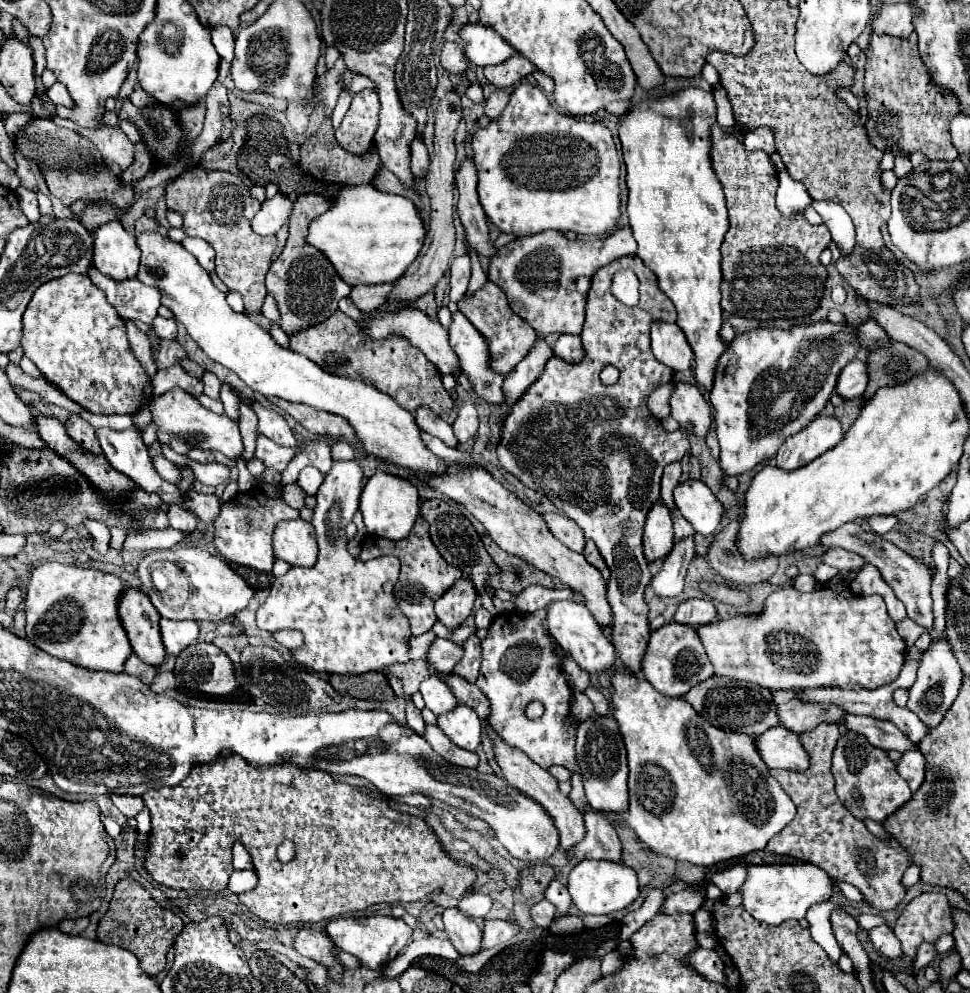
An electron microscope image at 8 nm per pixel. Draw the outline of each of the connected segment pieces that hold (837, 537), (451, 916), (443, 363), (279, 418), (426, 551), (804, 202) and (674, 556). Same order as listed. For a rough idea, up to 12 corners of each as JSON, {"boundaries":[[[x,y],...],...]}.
{"boundaries":[[[857,523],[823,535],[825,547],[855,551],[875,565],[931,631],[931,571]],[[459,909],[443,911],[445,931],[463,955],[479,953],[481,929]],[[403,309],[367,323],[373,339],[407,337],[441,375],[461,373],[437,319]],[[255,403],[259,433],[297,447],[291,427],[275,409]],[[427,521],[409,537],[367,537],[359,559],[395,555],[395,587],[411,633],[429,631],[433,603],[463,577],[429,537]],[[779,173],[777,207],[785,217],[805,211],[811,195],[805,185]],[[695,537],[675,541],[651,589],[677,597],[691,559]]]}

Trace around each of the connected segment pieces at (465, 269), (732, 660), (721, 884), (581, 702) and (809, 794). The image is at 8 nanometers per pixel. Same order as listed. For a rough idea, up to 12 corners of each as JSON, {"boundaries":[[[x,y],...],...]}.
{"boundaries":[[[469,255],[451,263],[449,297],[457,303],[471,277]],[[771,593],[701,625],[715,675],[877,689],[905,641],[879,595]],[[745,865],[713,875],[723,895],[735,893],[747,879]],[[574,693],[570,710],[581,722],[594,706],[584,693]],[[839,727],[799,735],[807,771],[771,771],[797,815],[771,853],[819,865],[879,911],[905,897],[911,857],[835,793]]]}

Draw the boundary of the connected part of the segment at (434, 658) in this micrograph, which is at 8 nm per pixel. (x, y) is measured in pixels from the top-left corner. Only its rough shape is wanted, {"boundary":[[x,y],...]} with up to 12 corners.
{"boundary":[[435,639],[425,661],[441,677],[463,657],[463,647]]}

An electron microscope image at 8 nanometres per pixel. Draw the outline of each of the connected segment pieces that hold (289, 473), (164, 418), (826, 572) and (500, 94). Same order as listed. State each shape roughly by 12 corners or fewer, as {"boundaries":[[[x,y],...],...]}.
{"boundaries":[[[307,441],[281,473],[286,485],[307,465],[321,473],[331,469],[331,447]],[[179,387],[153,397],[159,443],[243,453],[237,423]],[[821,564],[813,574],[815,580],[824,585],[837,576],[839,571]],[[497,89],[489,95],[485,113],[497,117],[509,103],[511,93]]]}

